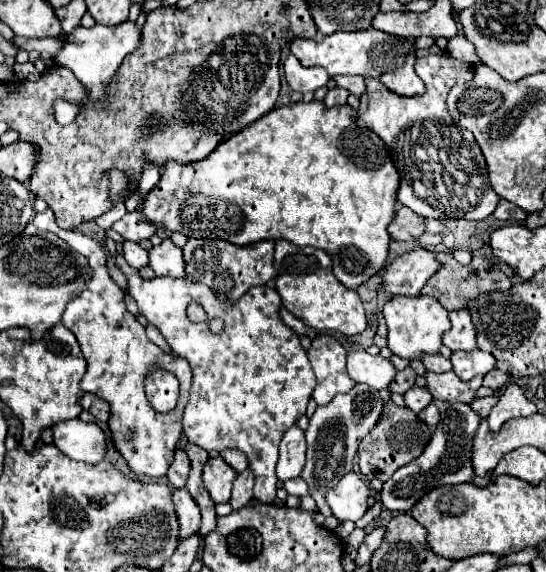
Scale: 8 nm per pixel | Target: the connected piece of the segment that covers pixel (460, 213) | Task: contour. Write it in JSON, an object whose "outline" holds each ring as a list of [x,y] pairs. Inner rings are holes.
{"outline":[[[436,44],[418,50],[418,76],[426,84],[422,96],[398,96],[380,80],[366,78],[366,92],[360,96],[356,124],[376,132],[388,146],[394,166],[400,172],[398,202],[424,218],[466,218],[484,220],[500,202],[492,190],[486,170],[486,160],[470,130],[460,128],[446,110],[446,96],[452,86],[474,78],[474,66],[452,58]],[[428,142],[428,152],[426,152]]]}

